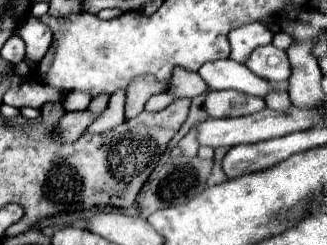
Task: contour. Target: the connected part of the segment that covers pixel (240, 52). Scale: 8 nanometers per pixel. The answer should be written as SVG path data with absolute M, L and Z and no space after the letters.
M252 22L238 30L232 30L230 32L230 46L232 46L230 58L236 62L246 62L250 52L262 44L270 44L272 36L274 36L272 30L268 30L260 22Z

